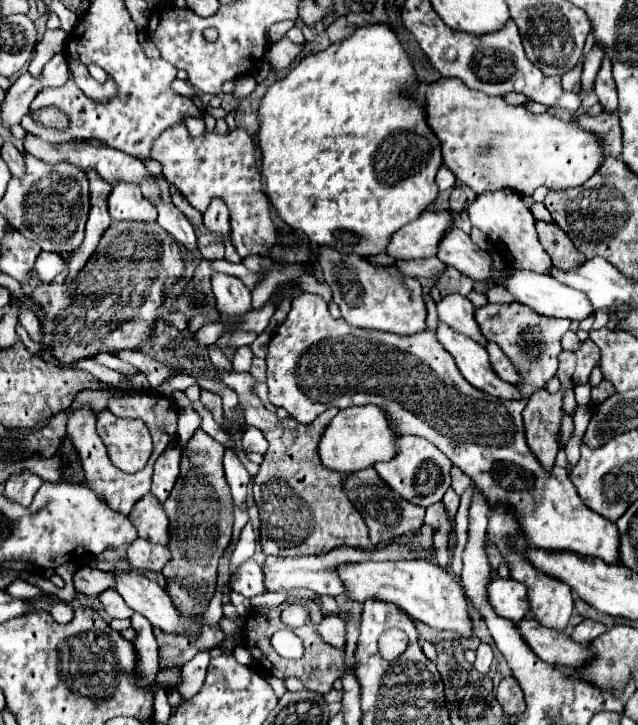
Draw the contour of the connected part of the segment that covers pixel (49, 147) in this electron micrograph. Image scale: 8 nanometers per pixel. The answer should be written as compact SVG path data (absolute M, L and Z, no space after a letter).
M26 135L24 137L24 149L28 153L32 153L34 157L50 163L50 165L54 165L58 161L68 161L68 163L76 165L82 171L96 169L100 173L100 177L104 181L110 181L110 183L122 183L124 181L124 183L136 183L138 185L140 181L144 181L144 177L152 177L158 183L158 179L146 171L142 161L138 161L136 157L132 157L132 155L128 155L124 151L112 149L112 147L92 147L92 145L88 145L88 143L80 141L80 139L68 141L68 143L62 143L62 145L52 145L52 143L46 143L46 141L42 141L42 139L34 137L34 135Z

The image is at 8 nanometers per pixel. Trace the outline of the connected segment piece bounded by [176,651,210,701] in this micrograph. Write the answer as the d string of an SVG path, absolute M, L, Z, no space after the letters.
M202 651L182 667L184 681L182 681L180 689L176 689L180 693L180 697L182 697L182 701L192 699L200 691L200 687L204 683L204 677L206 677L208 661L210 661L210 651Z

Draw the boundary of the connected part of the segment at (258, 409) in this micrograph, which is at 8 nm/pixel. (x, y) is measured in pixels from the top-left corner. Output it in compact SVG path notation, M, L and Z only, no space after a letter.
M190 355L190 361L198 371L218 377L224 385L238 393L240 405L244 405L246 423L260 429L268 441L268 453L264 453L260 471L252 481L254 499L260 511L260 545L264 555L320 555L340 545L372 549L368 541L368 527L344 493L344 481L350 473L324 469L320 465L320 455L316 453L320 435L336 415L336 409L328 409L310 425L302 425L292 417L278 419L262 405L256 393L252 393L254 379L250 373L220 371L210 361L194 355Z

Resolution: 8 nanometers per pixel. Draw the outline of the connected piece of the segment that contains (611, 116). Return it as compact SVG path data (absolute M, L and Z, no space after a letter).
M600 113L600 115L578 115L578 123L588 131L598 131L596 135L602 139L606 157L620 157L622 153L622 129L618 113Z

